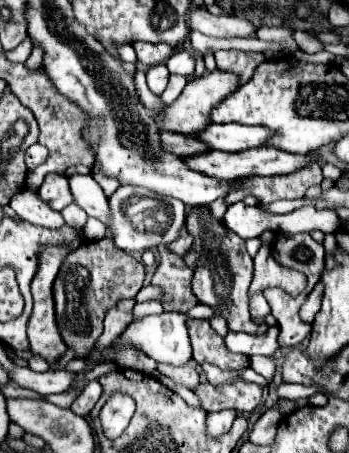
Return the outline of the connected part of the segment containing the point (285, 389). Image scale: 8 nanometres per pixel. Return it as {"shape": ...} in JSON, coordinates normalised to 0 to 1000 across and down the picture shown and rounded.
{"shape":[[[799,848],[794,852],[794,874],[805,883],[857,883],[857,879],[885,879],[908,865],[908,852],[862,852],[862,848]]]}

